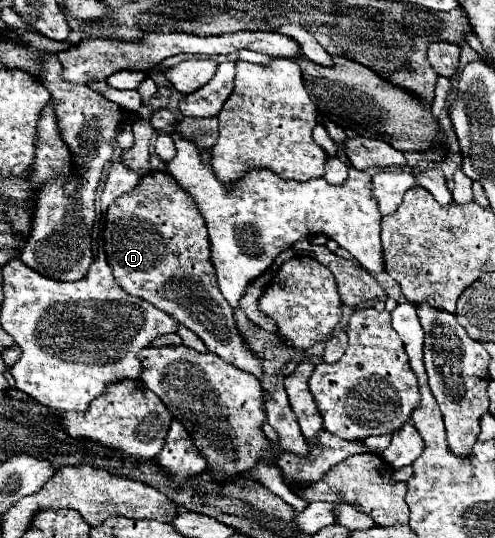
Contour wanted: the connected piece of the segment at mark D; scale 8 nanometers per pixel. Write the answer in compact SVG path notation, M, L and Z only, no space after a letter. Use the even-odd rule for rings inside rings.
M150 171L132 191L120 195L106 213L104 251L116 283L134 297L168 309L178 323L194 331L208 351L234 367L262 377L262 363L236 331L232 307L218 289L210 261L210 241L204 217L188 193L166 171Z

